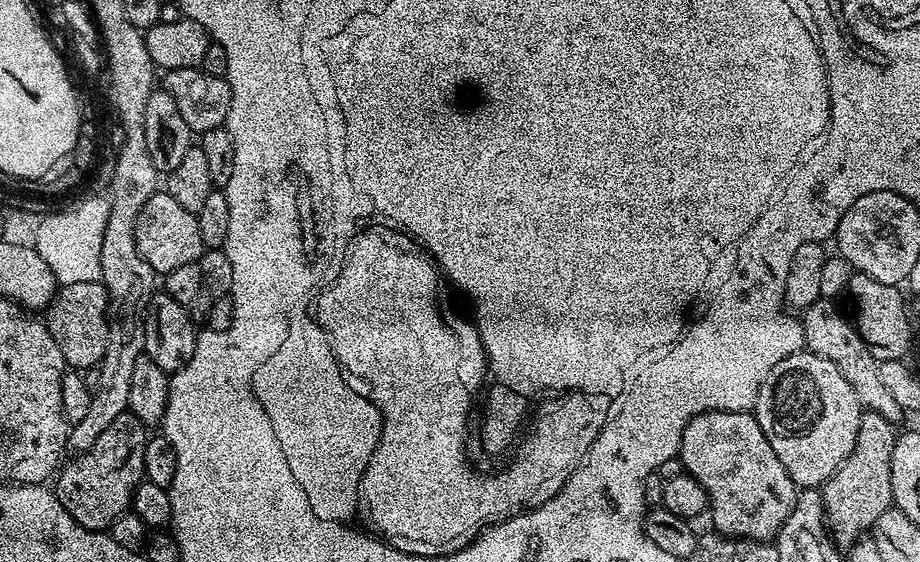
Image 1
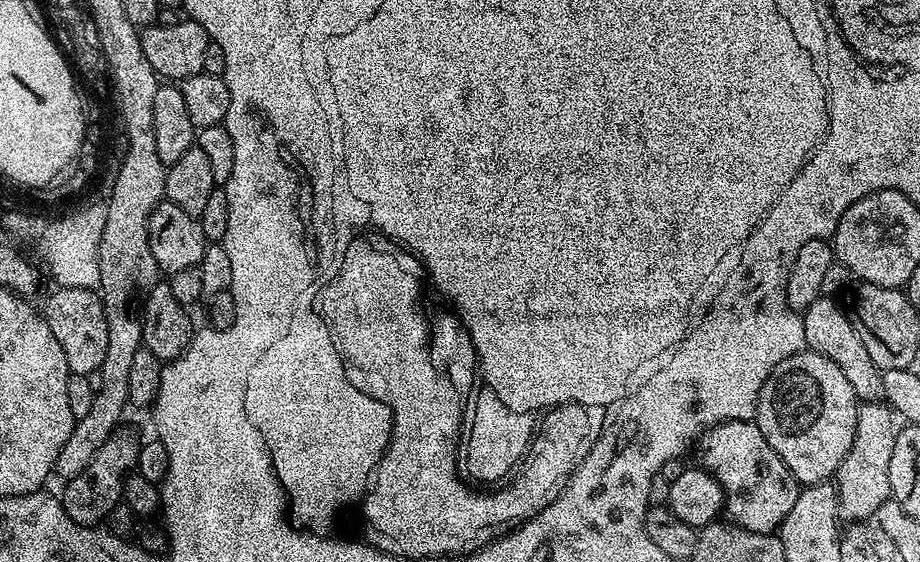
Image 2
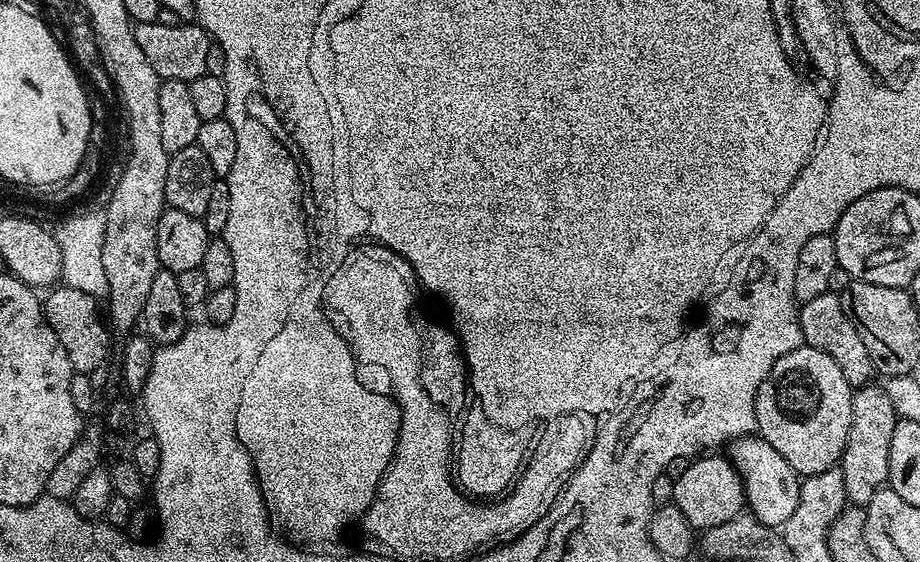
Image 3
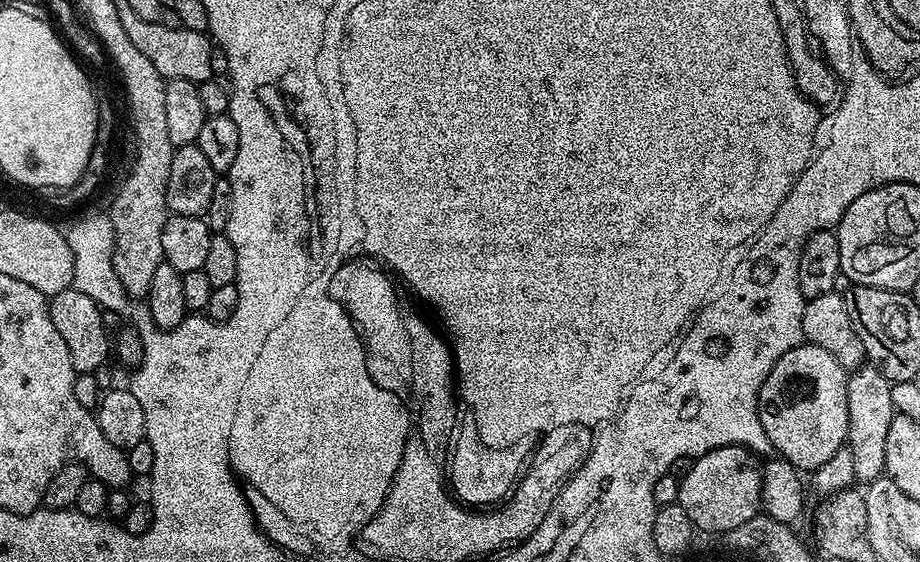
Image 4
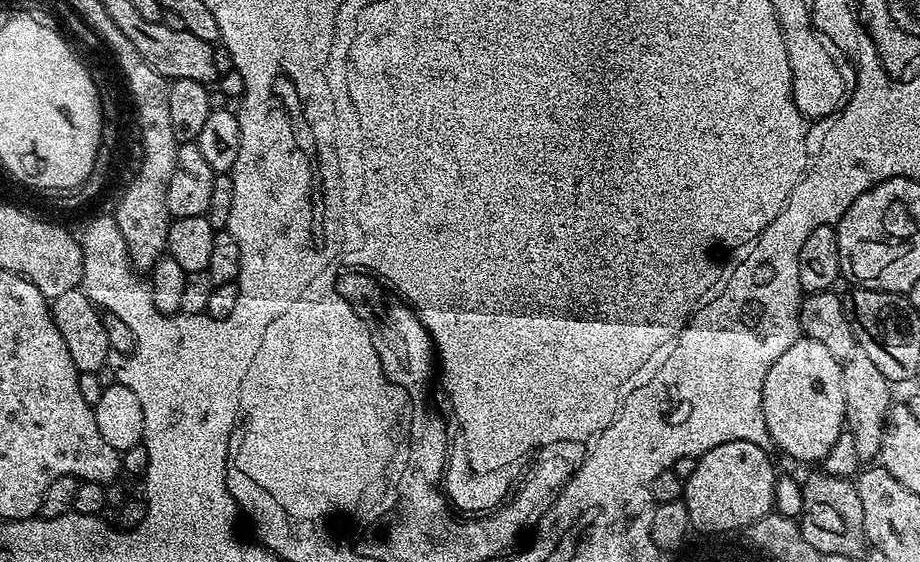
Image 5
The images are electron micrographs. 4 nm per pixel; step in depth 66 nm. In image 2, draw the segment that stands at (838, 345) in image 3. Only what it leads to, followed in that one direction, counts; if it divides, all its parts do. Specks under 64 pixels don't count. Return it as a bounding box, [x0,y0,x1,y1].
[802,298,883,401]

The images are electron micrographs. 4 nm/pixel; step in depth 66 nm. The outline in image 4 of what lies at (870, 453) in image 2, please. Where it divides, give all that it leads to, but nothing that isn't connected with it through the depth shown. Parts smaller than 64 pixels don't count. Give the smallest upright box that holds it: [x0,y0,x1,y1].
[846,366,897,482]

